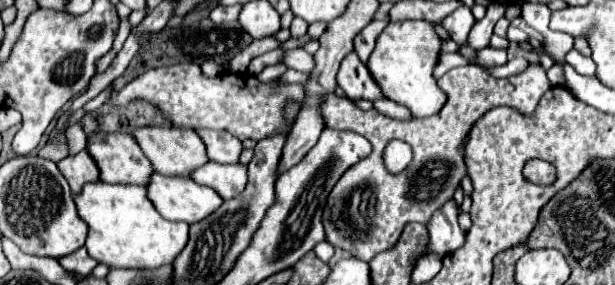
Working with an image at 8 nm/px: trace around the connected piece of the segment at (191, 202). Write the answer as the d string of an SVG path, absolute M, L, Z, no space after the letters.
M152 174L148 198L166 220L186 224L196 224L222 206L222 198L214 190L182 176Z

